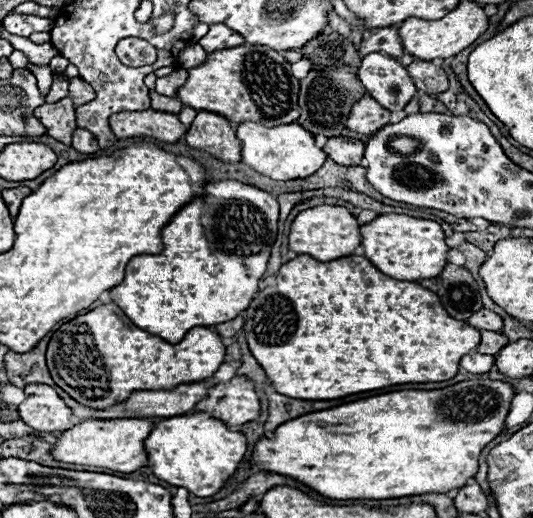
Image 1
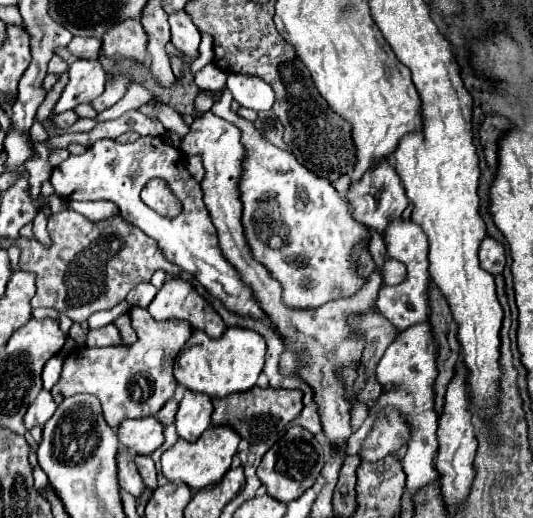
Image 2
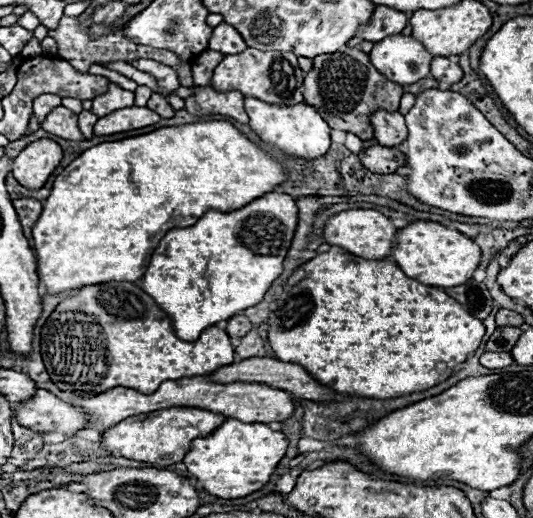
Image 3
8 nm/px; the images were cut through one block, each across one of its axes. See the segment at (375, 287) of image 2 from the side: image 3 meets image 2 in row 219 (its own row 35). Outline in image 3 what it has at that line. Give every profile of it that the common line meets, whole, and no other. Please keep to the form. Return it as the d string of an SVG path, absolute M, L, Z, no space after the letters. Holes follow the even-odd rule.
M222 22L214 28L208 48L226 54L226 52L242 52L242 48L248 48L248 46L246 46L246 42L242 40L242 36L238 34L236 28Z

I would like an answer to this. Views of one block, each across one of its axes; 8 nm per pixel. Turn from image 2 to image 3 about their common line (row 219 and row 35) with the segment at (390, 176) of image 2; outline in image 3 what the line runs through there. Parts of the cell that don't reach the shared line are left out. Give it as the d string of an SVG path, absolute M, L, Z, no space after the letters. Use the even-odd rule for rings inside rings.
M376 6L372 18L368 24L362 24L356 30L356 36L362 40L370 40L370 42L378 42L386 36L396 36L404 30L404 26L408 24L408 16L404 12L398 12L394 8L382 8Z

